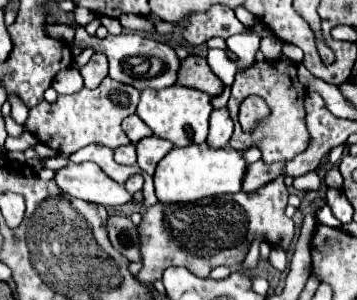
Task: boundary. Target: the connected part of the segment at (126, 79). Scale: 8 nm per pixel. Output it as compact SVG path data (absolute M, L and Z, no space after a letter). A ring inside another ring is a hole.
M75 27L75 36L73 41L69 43L77 49L93 48L96 53L105 53L111 61L111 71L109 77L127 85L133 85L135 89L143 91L147 87L151 89L163 89L175 83L177 77L177 69L179 69L179 57L175 55L175 51L159 41L141 37L137 33L121 33L121 35L107 35L104 39L100 39L97 35L89 35L85 31L85 27ZM155 43L157 43L157 59L155 59Z

